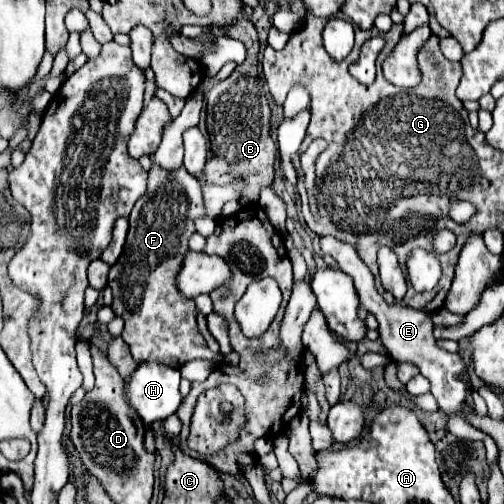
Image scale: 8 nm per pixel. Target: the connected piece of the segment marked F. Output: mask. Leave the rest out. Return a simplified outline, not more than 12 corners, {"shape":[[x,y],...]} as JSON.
{"shape":[[153,165],[109,271],[137,363],[217,361],[175,283],[201,183]]}

